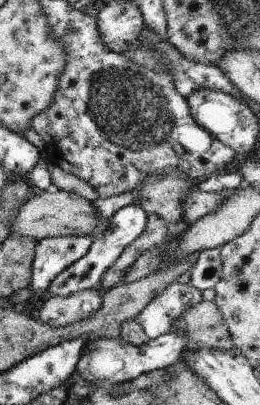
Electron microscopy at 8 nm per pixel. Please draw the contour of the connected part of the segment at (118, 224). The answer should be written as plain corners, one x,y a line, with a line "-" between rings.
127,205
120,208
109,220
110,227
100,239
95,239
87,254
77,262
68,266
57,278
50,282
48,291
54,297
66,297
77,291
97,288
101,275
121,256
122,250
127,248
145,230
147,213
139,205

